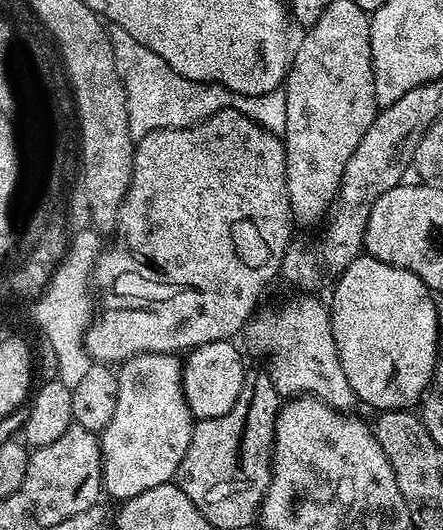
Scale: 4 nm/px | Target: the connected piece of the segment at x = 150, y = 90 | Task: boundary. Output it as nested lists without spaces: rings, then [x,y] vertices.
[[[120,26],[111,27],[110,37],[117,67],[122,71],[128,127],[133,139],[145,138],[151,130],[180,130],[183,126],[196,126],[223,110],[237,110],[271,134],[282,136],[286,132],[286,96],[283,89],[247,98],[245,94],[235,94],[225,86],[215,86],[213,82],[186,80],[178,76],[178,72],[174,72],[162,56],[138,44],[134,36]]]

